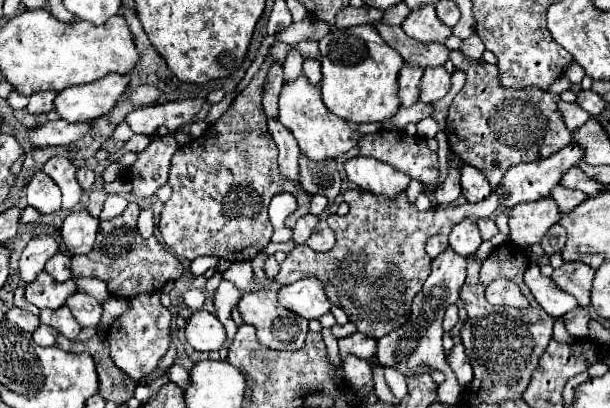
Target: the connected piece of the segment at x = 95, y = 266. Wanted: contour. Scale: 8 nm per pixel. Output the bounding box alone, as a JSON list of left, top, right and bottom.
[71,203,183,299]

